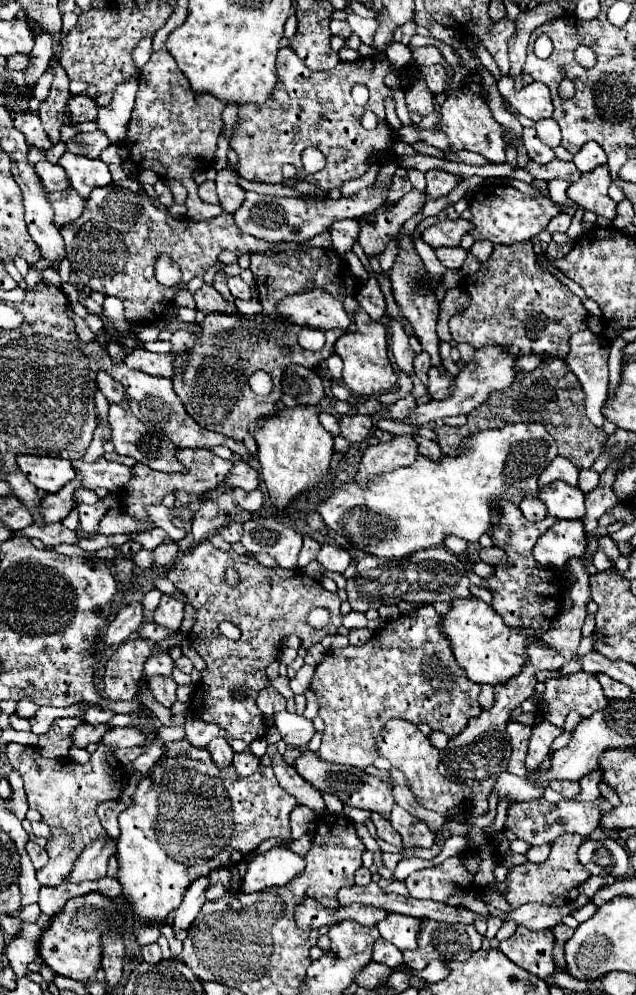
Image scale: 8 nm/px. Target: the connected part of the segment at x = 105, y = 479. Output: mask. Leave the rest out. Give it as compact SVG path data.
M104 457L94 463L86 463L80 459L80 461L72 461L72 465L80 471L82 487L86 489L106 487L108 491L120 491L124 489L124 485L128 485L128 481L134 475L132 467L106 461Z

